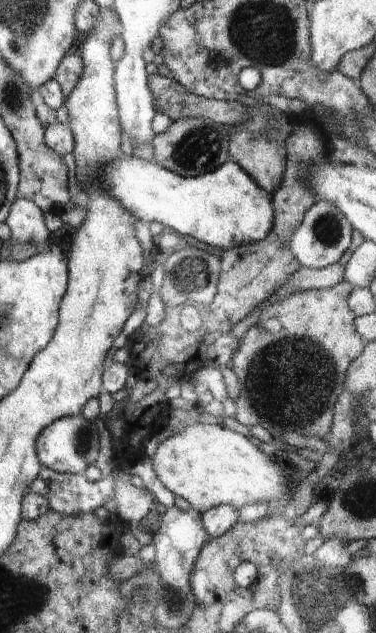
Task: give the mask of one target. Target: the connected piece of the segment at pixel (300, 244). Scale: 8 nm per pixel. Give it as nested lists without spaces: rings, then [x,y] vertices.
[[[319,200],[308,209],[301,225],[292,233],[290,248],[303,269],[320,270],[339,262],[351,245],[353,227],[342,211],[331,202]]]

